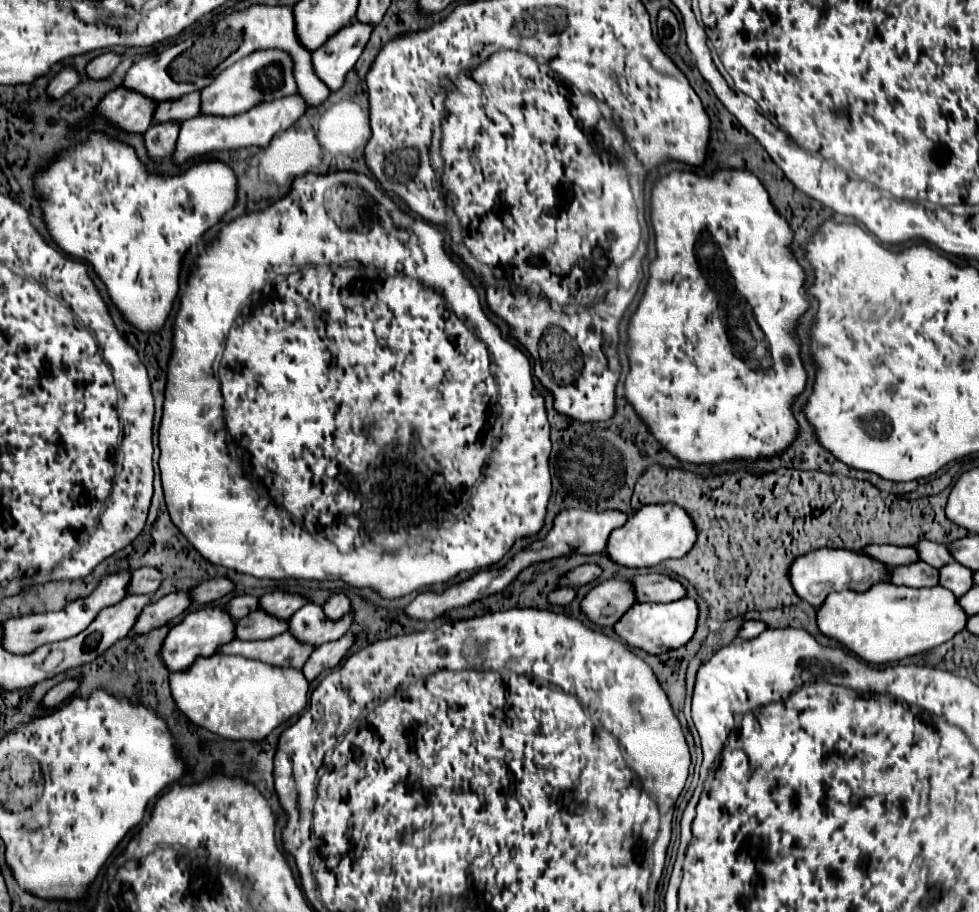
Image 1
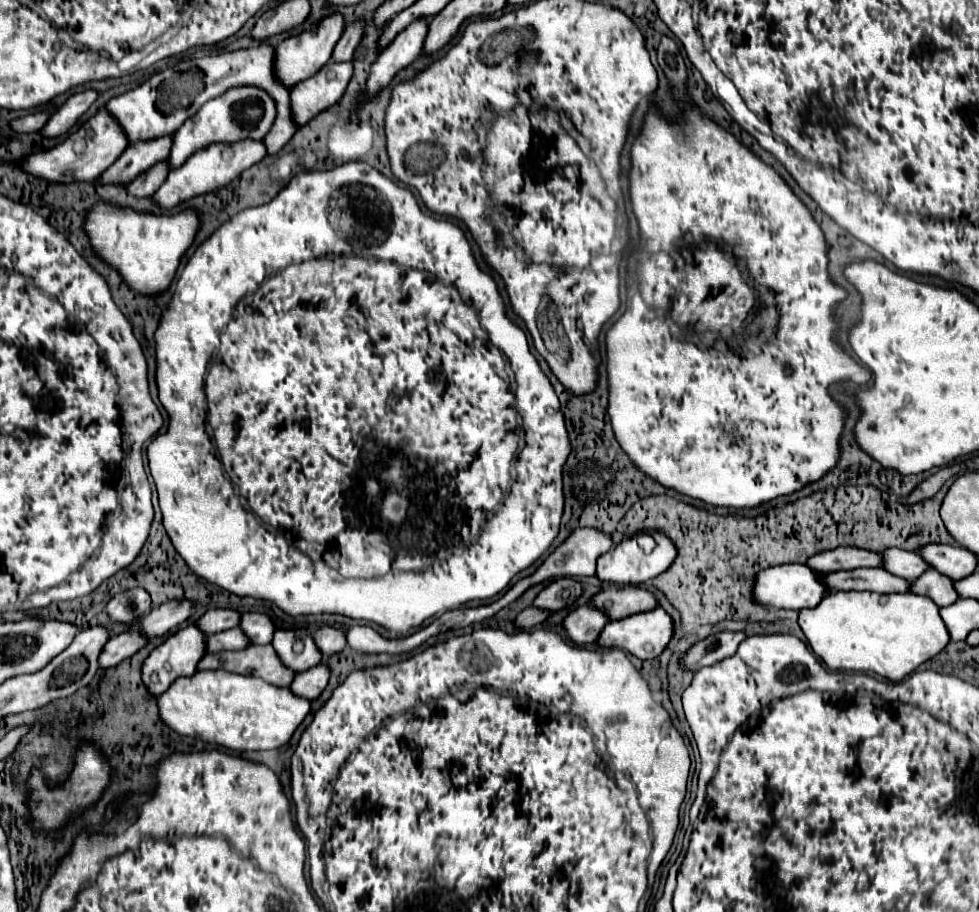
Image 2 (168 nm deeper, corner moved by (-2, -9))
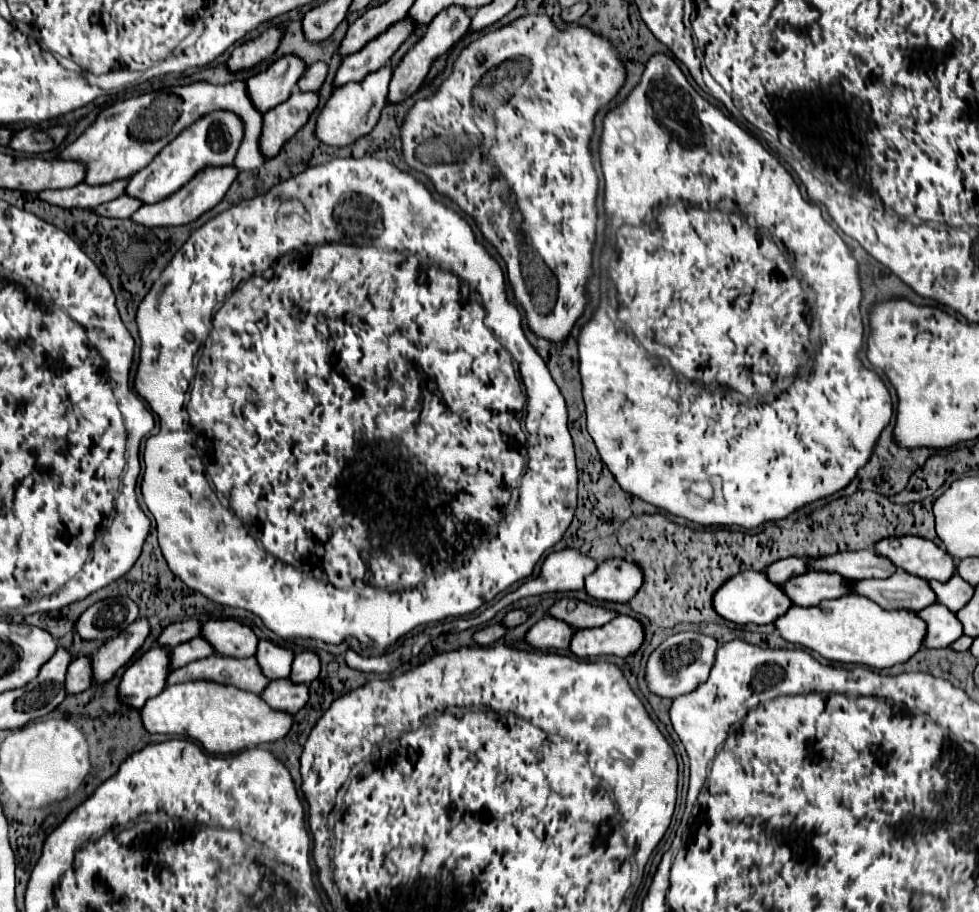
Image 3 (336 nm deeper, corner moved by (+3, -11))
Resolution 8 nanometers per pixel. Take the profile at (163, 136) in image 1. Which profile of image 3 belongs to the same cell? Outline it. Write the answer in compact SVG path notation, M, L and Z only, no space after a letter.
M127 195L117 197L115 201L109 201L107 205L95 207L93 211L101 217L117 217L117 219L129 219L137 209L141 207L141 203L137 199L131 199Z

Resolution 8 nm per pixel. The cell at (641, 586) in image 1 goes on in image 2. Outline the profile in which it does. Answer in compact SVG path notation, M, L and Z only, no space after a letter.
M610 585L594 597L594 605L604 611L610 619L630 617L658 607L658 599L652 591L636 585Z

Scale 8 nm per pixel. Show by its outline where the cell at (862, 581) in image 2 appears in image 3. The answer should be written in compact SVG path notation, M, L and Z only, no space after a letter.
M813 571L793 577L781 587L785 595L793 599L793 605L799 605L799 607L813 607L825 599L837 599L849 593L847 581L843 577L813 573Z

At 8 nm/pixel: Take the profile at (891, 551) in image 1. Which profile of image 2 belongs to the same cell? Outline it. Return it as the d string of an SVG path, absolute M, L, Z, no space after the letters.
M840 547L834 551L824 551L812 561L808 559L808 567L820 573L830 573L830 571L850 571L856 567L882 567L882 555L866 549L856 549L856 547Z

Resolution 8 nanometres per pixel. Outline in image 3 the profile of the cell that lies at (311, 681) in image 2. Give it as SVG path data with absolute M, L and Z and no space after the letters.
M275 679L265 687L261 697L265 697L269 707L293 715L307 703L309 689L307 685L293 685L289 679Z

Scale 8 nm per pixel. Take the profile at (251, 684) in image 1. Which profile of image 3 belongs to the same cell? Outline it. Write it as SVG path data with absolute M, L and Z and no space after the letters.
M189 681L167 687L145 703L141 719L149 733L197 739L209 753L217 755L237 753L261 743L277 741L287 735L293 723L291 715L267 707L259 695L211 681Z

